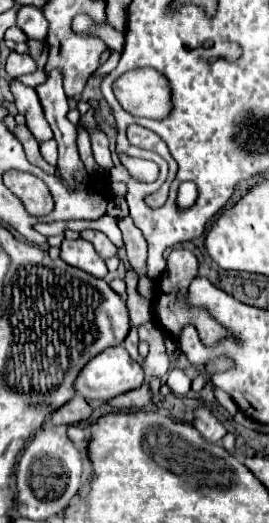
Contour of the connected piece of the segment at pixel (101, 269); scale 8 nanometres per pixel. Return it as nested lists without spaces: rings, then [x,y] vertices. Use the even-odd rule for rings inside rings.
[[[77,238],[77,240],[63,240],[61,242],[61,258],[75,266],[75,268],[81,268],[97,278],[103,278],[107,274],[107,266],[105,266],[105,260],[95,252],[93,244],[83,240],[83,238]]]

